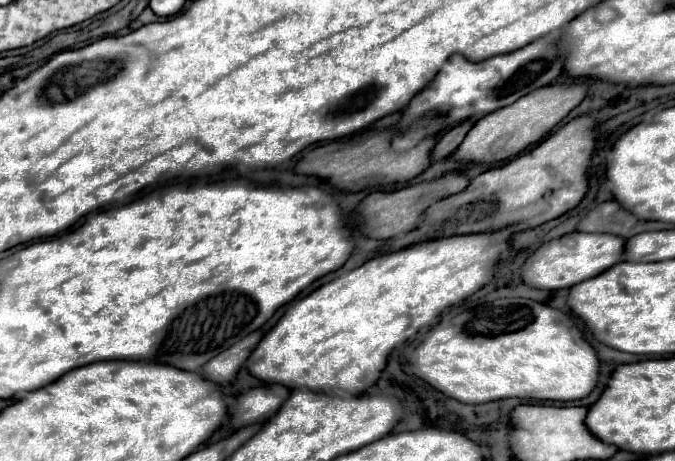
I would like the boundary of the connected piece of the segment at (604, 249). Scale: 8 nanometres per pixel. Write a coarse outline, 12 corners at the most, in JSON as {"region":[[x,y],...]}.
{"region":[[571,232],[537,248],[523,282],[571,288],[623,258],[625,240]]}

